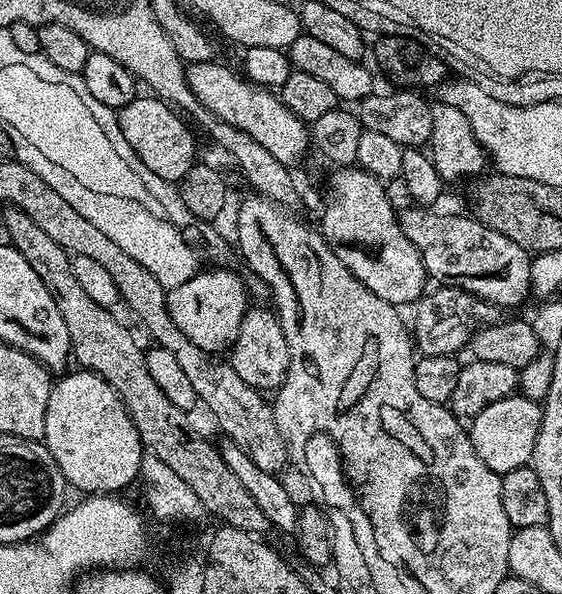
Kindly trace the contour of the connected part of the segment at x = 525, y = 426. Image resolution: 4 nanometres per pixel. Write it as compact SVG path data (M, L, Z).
M522 393L510 395L501 401L493 401L489 409L481 409L481 413L470 420L471 444L477 457L481 457L481 461L485 461L485 465L489 465L489 469L501 477L513 469L530 464L542 420L543 409L536 400L528 399Z

